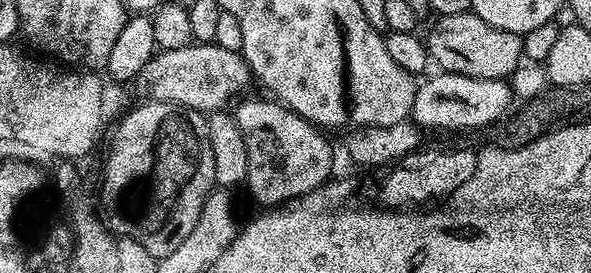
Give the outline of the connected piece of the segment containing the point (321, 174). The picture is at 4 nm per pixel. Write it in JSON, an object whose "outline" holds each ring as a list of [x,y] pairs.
{"outline":[[[248,97],[236,102],[237,109],[234,108],[232,114],[243,135],[243,144],[247,146],[248,175],[245,185],[263,203],[262,206],[276,207],[330,180],[333,145],[321,134],[324,132],[276,99]]]}

